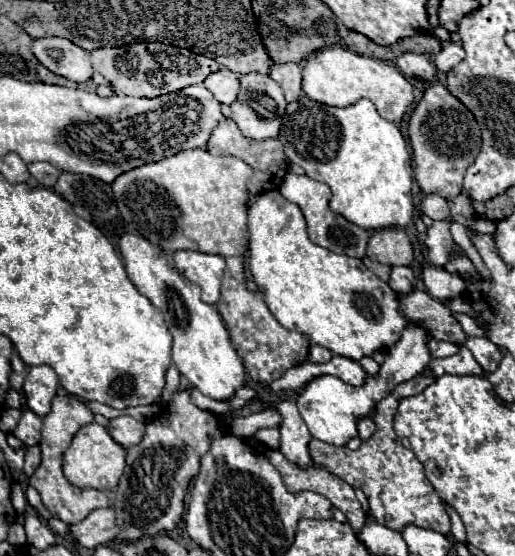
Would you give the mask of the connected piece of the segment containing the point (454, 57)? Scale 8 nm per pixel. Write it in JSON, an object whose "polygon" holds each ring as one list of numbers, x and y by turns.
{"polygon":[[443,42,441,44,441,52,435,56,435,66,441,72,449,72,453,66,457,66,461,60,465,58,465,50,461,48,461,44,455,42]]}

